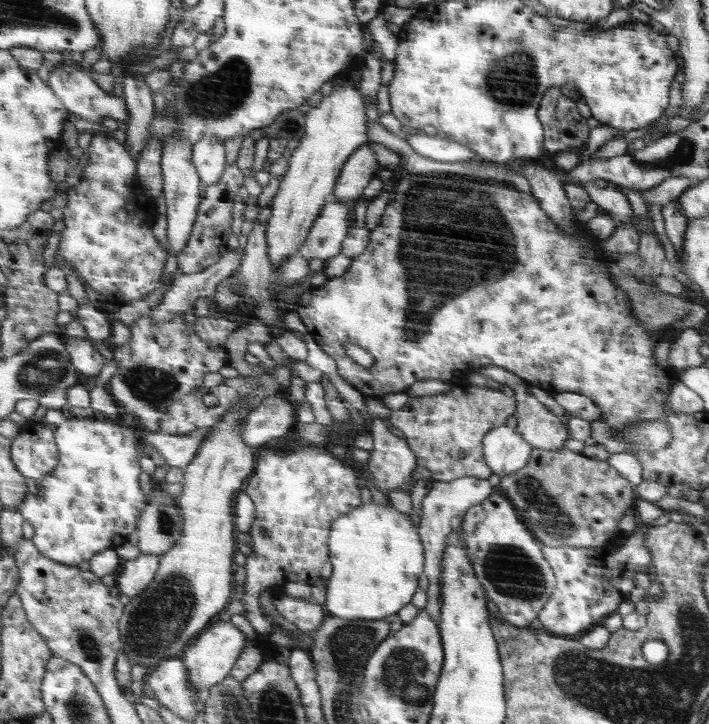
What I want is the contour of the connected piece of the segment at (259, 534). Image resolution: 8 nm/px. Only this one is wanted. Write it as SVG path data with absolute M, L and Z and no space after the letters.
M284 444L259 453L254 476L243 490L255 507L255 520L249 532L252 551L244 565L243 606L247 612L244 616L255 632L268 634L272 632L271 620L260 608L260 592L274 584L284 586L300 580L310 583L321 580L327 584L333 572L328 545L330 526L362 502L354 470L332 454L320 452L314 446Z

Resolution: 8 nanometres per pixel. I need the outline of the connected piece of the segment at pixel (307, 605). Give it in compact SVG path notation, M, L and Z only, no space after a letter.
M282 594L275 596L274 605L278 613L300 631L316 630L326 618L323 606L314 600Z

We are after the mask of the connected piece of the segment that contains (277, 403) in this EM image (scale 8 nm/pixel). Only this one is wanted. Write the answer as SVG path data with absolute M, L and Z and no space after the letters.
M281 395L266 396L241 423L240 439L246 446L260 448L285 434L296 425L297 406Z

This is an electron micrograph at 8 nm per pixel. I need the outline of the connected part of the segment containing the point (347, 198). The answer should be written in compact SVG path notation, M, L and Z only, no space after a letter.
M362 144L345 162L337 179L337 186L332 192L333 200L338 200L340 204L356 202L365 192L365 186L374 178L376 170L378 170L378 160L374 156L372 146Z

